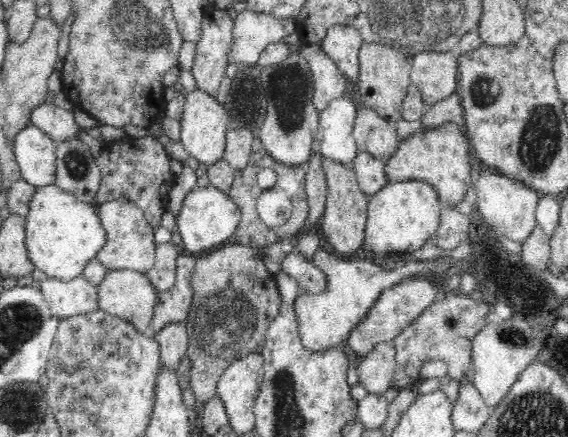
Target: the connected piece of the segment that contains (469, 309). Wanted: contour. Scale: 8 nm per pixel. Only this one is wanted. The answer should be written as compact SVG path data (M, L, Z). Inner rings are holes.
M450 292L444 299L431 303L413 323L394 338L397 351L397 368L394 372L394 387L404 390L417 380L421 364L440 358L448 363L448 372L459 381L465 378L471 364L470 344L476 332L485 328L490 313L489 305L477 302L460 292Z

